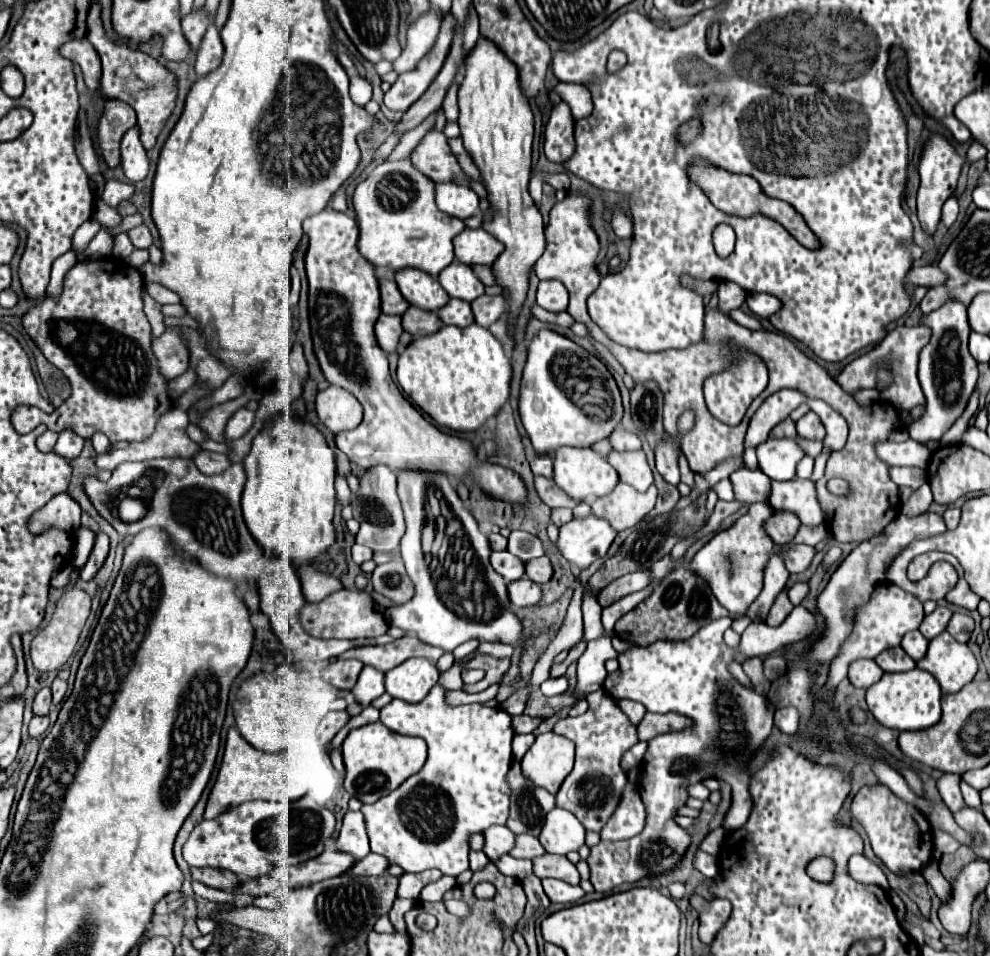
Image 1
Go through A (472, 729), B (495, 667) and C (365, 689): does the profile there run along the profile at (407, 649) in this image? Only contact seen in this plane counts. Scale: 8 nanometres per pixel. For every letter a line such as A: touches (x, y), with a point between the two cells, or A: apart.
A: apart
B: apart
C: touches (375, 668)

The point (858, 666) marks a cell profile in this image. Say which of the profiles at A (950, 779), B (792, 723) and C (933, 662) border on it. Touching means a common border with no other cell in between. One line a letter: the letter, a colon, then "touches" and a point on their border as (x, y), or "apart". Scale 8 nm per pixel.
A: apart
B: apart
C: apart

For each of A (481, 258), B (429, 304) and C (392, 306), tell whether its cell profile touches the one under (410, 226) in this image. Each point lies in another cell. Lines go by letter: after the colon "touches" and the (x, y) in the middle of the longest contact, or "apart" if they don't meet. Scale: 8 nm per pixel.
A: touches (452, 243)
B: touches (419, 270)
C: touches (386, 268)

